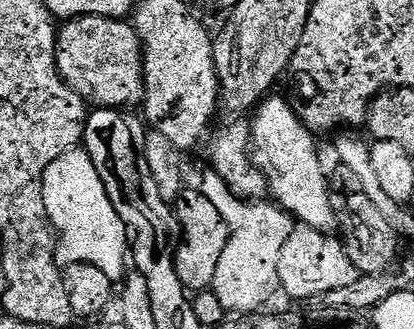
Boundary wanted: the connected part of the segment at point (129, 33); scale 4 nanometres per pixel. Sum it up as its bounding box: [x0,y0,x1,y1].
[57,16,145,109]

